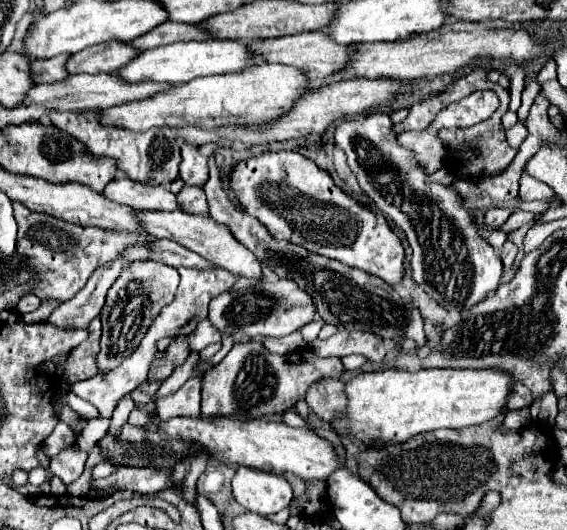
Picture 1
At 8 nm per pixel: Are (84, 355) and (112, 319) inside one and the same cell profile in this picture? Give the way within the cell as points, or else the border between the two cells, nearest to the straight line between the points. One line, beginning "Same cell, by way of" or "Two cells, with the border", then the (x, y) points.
Two cells, with the border (98, 375), (95, 358), (97, 357), (99, 350), (101, 350), (101, 334), (103, 333), (103, 323), (101, 322), (100, 315)

